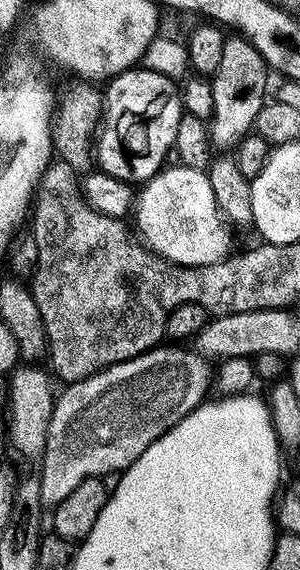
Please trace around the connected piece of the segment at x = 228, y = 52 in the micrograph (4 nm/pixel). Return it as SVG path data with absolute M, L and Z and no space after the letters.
M244 38L226 39L223 46L223 62L219 62L219 70L213 73L211 85L214 96L213 112L207 119L207 135L209 143L214 149L221 148L225 143L236 142L246 135L253 128L253 119L257 117L265 96L265 72L267 65L265 60L254 48L249 45L249 41Z

